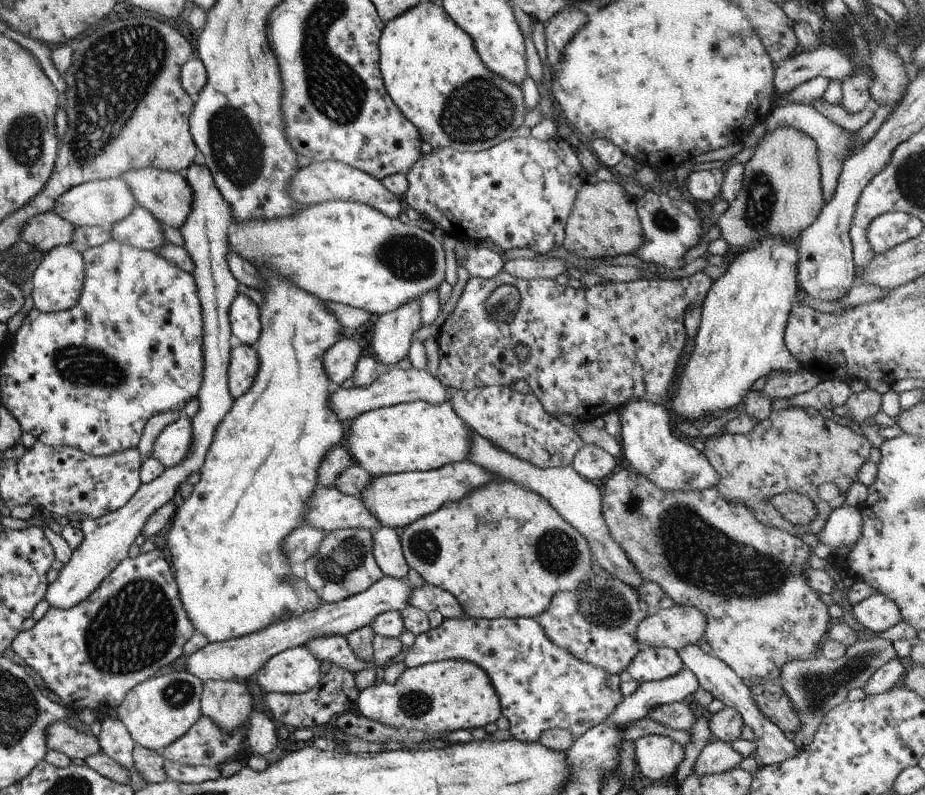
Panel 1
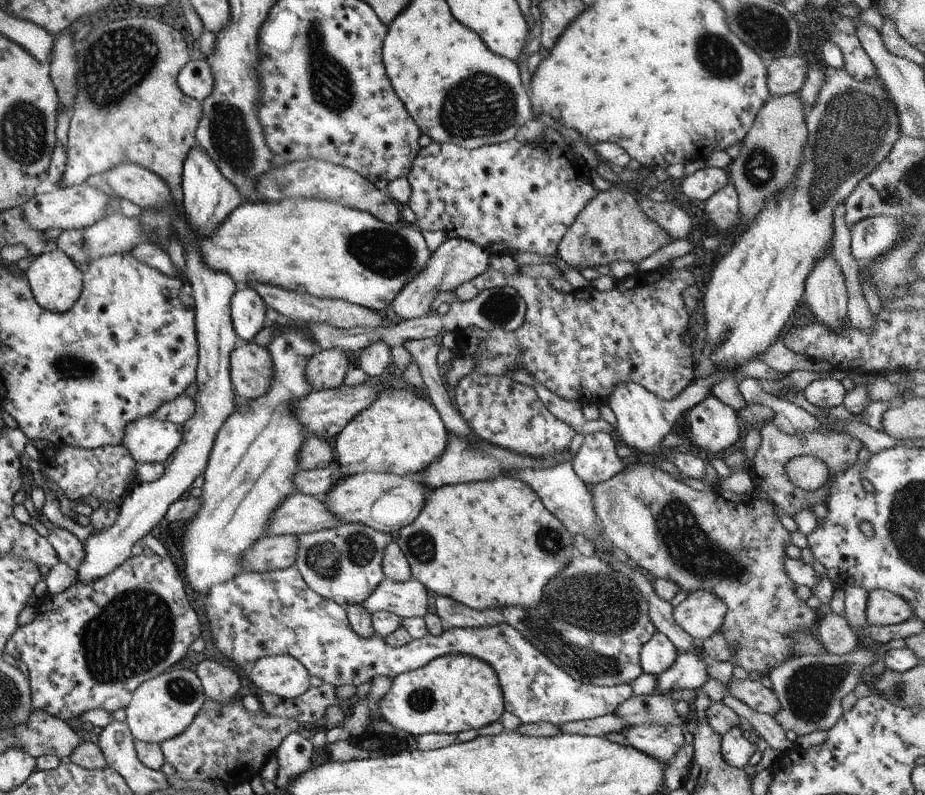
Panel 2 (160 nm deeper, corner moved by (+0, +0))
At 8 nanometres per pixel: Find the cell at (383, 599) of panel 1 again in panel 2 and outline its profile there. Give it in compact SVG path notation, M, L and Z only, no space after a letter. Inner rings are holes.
M383 579L361 603L370 616L377 611L389 611L401 620L423 618L427 614L428 590L415 579L396 583Z

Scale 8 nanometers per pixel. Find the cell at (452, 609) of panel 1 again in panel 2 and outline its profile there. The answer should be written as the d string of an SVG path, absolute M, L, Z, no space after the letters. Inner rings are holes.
M571 556L570 561L551 578L551 582L547 582L541 600L532 607L506 606L476 611L449 597L436 595L433 608L445 629L492 627L501 623L511 625L527 642L542 652L551 664L563 669L577 682L587 682L596 687L629 685L643 673L639 664L640 650L657 632L648 615L647 601L635 583L627 575L621 574L595 556Z

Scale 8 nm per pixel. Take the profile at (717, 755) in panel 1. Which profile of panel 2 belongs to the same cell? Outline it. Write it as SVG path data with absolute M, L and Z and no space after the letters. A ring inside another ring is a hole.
M738 724L729 727L729 730L726 730L726 733L721 736L720 753L729 766L742 768L755 750L753 740L741 731Z

